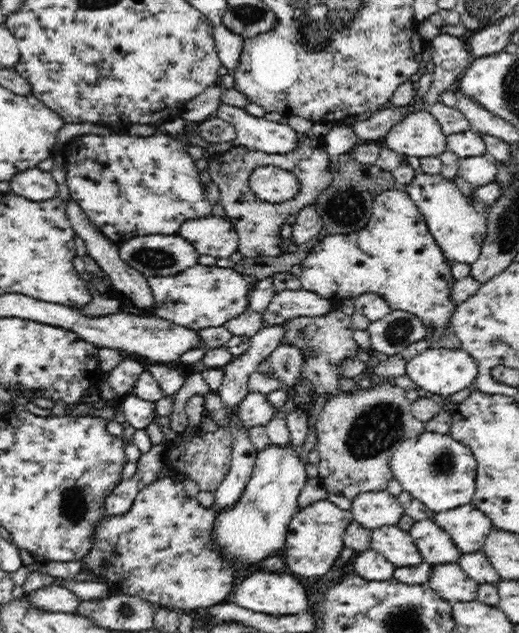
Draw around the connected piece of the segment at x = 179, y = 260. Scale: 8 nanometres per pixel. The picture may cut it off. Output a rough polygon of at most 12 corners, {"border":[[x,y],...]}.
{"border":[[178,234],[135,237],[119,255],[144,276],[174,276],[201,256]]}

